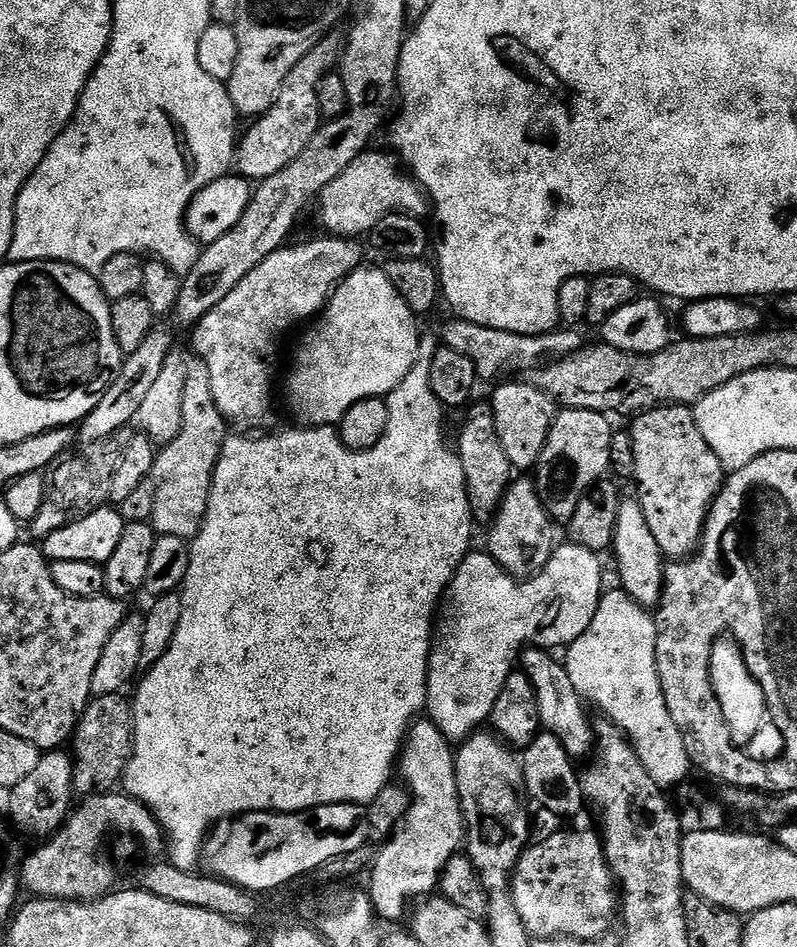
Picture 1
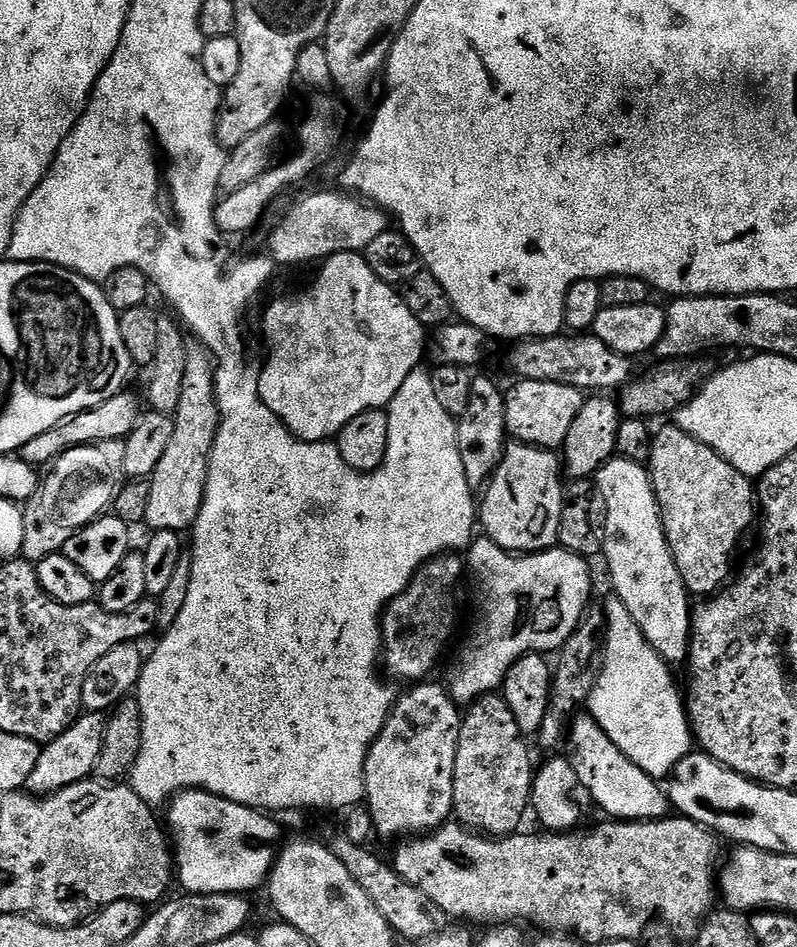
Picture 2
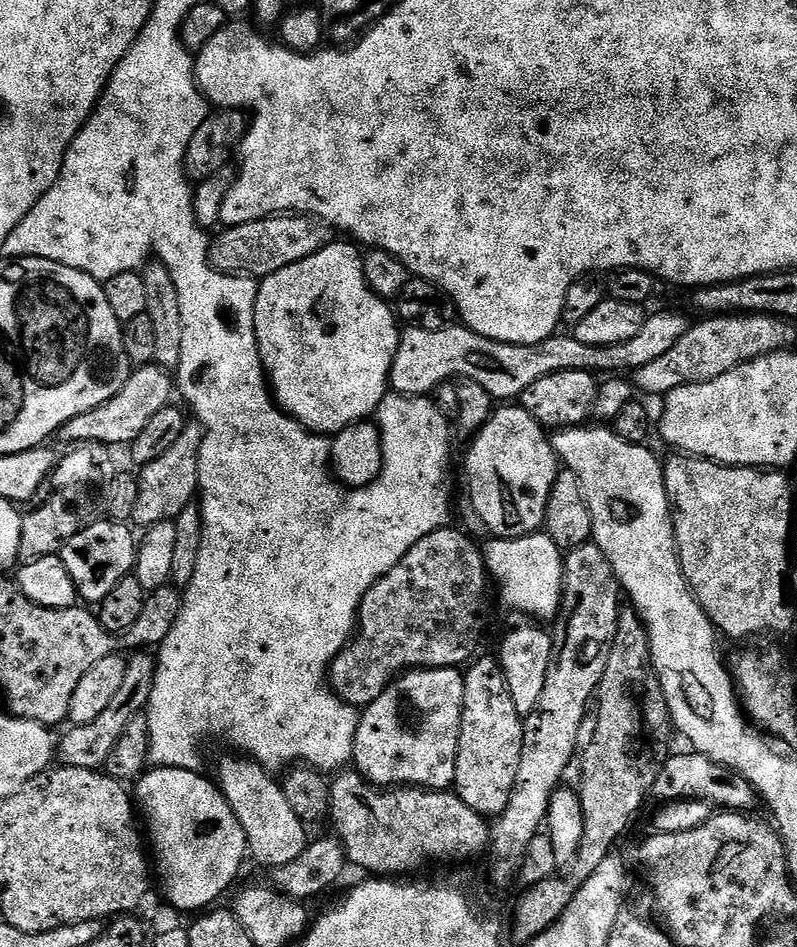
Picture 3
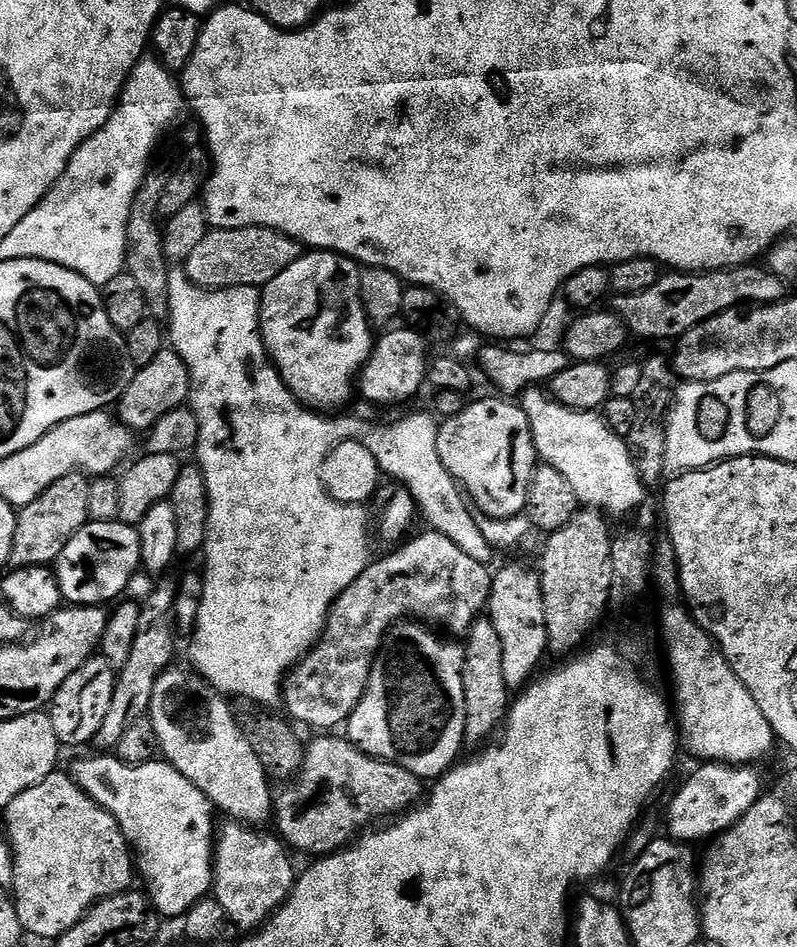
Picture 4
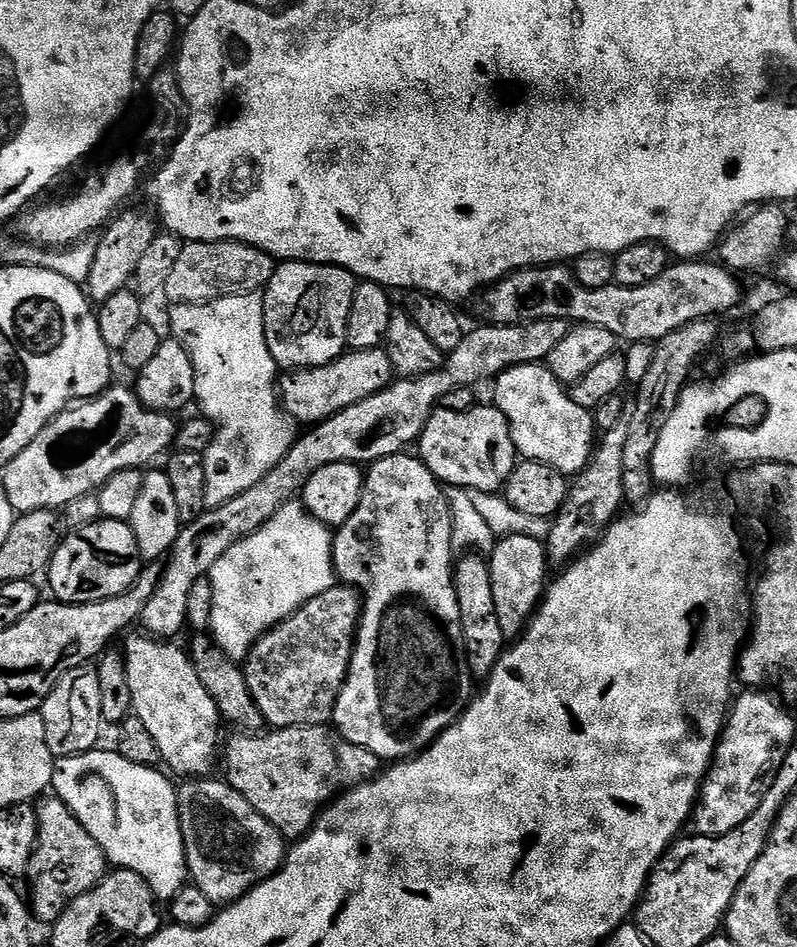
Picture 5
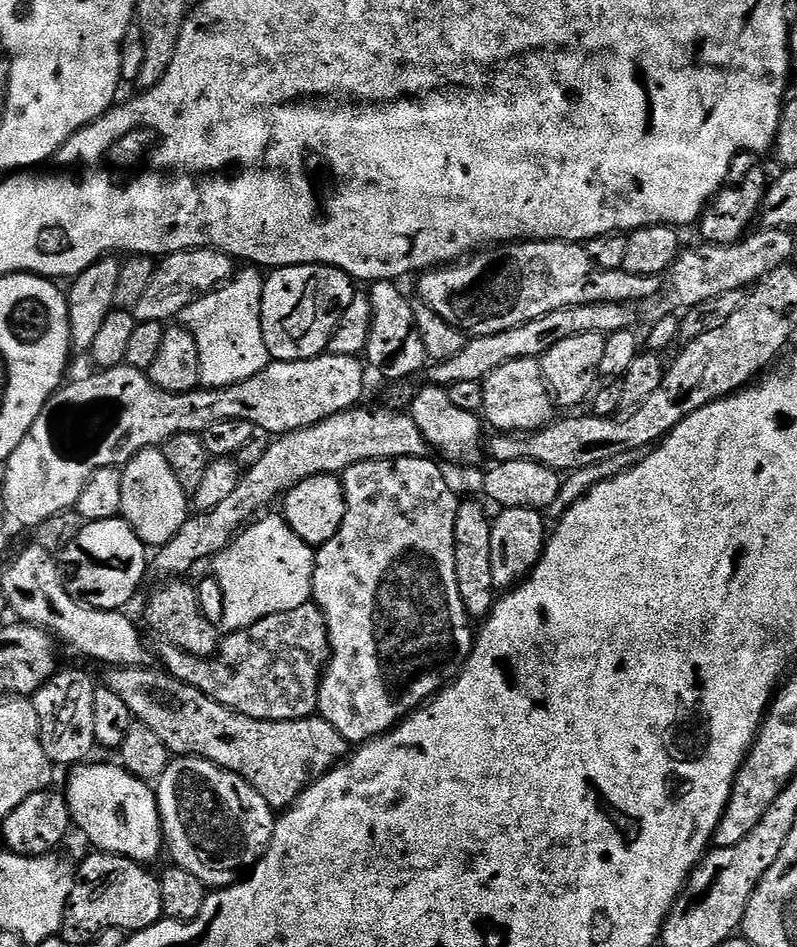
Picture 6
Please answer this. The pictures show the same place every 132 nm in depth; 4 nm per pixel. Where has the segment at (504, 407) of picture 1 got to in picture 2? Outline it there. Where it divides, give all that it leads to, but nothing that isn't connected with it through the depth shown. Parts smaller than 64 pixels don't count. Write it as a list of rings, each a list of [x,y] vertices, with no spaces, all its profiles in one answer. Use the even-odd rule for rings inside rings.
[[[517,379],[515,383],[512,389],[507,389],[504,397],[505,433],[517,444],[529,444],[549,450],[563,449],[566,434],[570,434],[570,426],[574,424],[578,410],[582,410],[584,405],[585,393],[574,386],[562,386],[558,382]]]

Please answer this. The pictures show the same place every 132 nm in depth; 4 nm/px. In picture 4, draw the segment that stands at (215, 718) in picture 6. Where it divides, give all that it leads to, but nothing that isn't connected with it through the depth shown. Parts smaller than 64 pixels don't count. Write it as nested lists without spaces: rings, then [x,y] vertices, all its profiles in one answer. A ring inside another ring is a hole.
[[[340,734],[317,735],[320,737],[305,747],[299,772],[274,796],[274,825],[279,839],[289,849],[312,856],[308,858],[330,856],[347,848],[369,826],[399,817],[421,803],[426,792],[420,777],[410,770],[367,756],[343,735],[336,735]]]

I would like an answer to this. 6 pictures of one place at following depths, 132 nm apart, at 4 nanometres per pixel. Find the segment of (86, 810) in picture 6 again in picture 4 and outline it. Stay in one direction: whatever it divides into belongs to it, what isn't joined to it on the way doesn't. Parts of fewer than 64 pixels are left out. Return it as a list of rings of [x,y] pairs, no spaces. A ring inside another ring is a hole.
[[[96,754],[77,762],[70,768],[76,785],[94,802],[98,802],[118,822],[122,834],[134,853],[138,872],[148,879],[146,895],[161,917],[182,918],[199,900],[212,891],[212,854],[214,851],[214,824],[212,803],[194,782],[190,782],[173,764],[154,759],[149,764],[123,764],[112,754]]]

